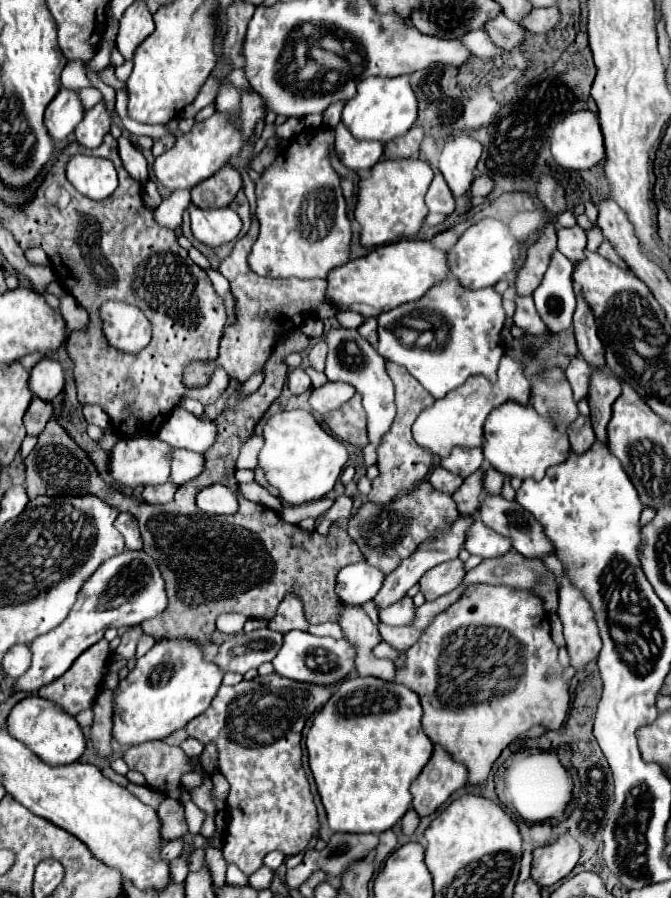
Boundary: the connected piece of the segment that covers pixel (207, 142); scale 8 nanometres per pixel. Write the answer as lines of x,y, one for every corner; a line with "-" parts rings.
213,114
205,122
195,124
191,128
191,132
187,132
185,136
179,136
171,150
167,150
159,158
155,158
153,172
155,172
157,182
169,192
191,190
199,182
213,176
219,168
223,168
229,162
229,156
233,156
233,152
237,152
237,148
241,148
241,136
237,136
237,132
233,132
233,128
229,128
229,124
225,124
225,116

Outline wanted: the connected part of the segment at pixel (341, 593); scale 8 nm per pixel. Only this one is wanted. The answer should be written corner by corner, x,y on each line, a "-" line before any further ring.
355,562
339,570
335,592
345,604
361,606
375,598
383,580
385,574
379,568
369,566
367,562

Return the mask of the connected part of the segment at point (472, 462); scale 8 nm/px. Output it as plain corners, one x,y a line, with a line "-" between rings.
453,448
447,458
441,460
441,466
447,468
453,474
459,474
461,478
467,478
483,464
483,448

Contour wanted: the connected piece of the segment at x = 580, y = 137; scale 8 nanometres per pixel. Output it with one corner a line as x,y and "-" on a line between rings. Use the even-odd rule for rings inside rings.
591,110
565,116
551,134
551,154
561,168
585,170
595,166
603,154
603,136

